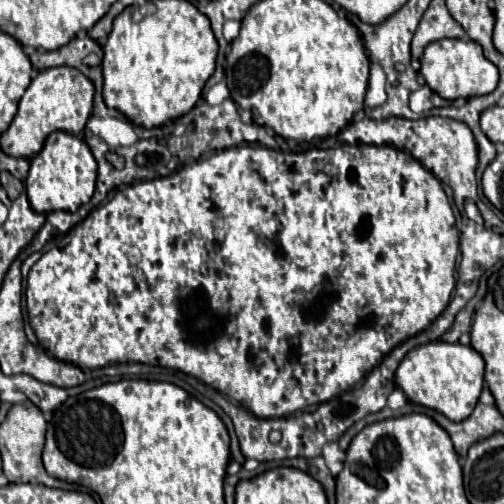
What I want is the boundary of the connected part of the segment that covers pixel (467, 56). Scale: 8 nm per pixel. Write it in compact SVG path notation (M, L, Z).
M462 39L434 41L424 49L420 63L422 63L420 73L426 81L426 85L434 93L438 93L442 99L488 95L496 89L496 85L500 81L496 65L484 57L482 47L476 41L462 41Z

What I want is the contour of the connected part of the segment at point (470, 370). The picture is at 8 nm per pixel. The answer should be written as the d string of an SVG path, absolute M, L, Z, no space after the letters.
M432 341L410 351L396 369L396 385L410 401L444 413L450 421L462 421L478 403L484 387L484 359L470 345Z

